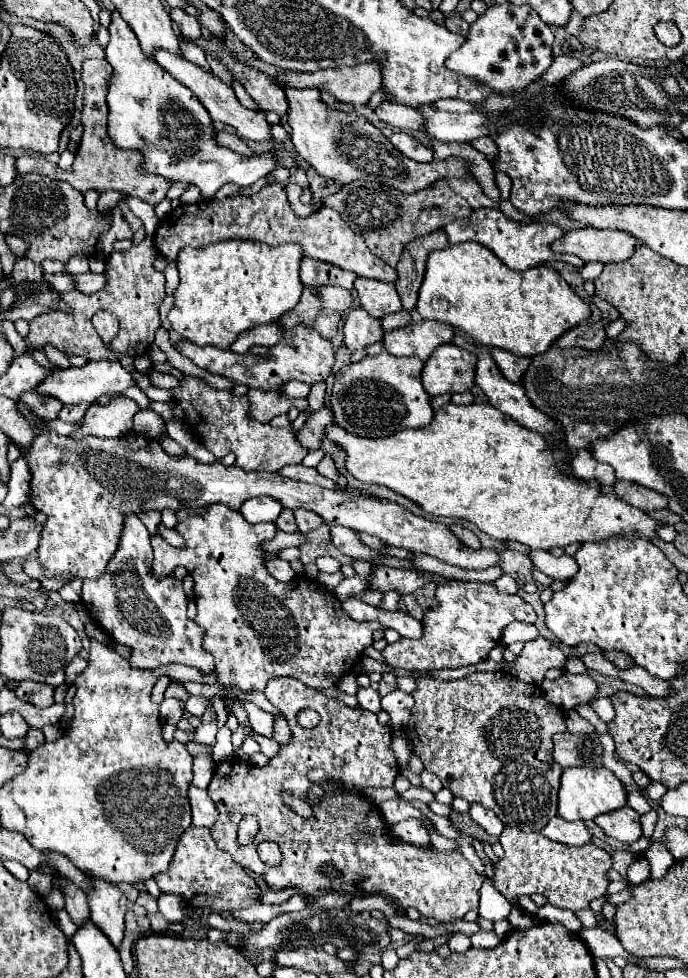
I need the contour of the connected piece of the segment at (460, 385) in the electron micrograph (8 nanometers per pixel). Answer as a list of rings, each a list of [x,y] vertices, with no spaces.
[[[453,343],[441,345],[427,359],[421,381],[429,395],[465,393],[475,385],[477,355]]]

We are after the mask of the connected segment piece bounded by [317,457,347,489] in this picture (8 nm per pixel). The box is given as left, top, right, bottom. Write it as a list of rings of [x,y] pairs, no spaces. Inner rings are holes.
[[[323,457],[323,461],[317,465],[317,471],[319,471],[323,477],[331,479],[339,489],[345,489],[345,487],[347,487],[345,477],[337,471],[337,467],[335,467],[335,463],[333,463],[331,457]]]

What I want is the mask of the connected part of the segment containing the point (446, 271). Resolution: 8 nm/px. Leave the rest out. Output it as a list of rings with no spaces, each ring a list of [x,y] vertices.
[[[457,243],[429,253],[425,263],[425,277],[419,289],[417,311],[423,319],[437,319],[463,329],[475,343],[507,349],[525,357],[547,351],[551,343],[561,333],[565,333],[565,329],[571,329],[591,315],[589,305],[583,303],[583,299],[567,285],[559,271],[545,265],[537,265],[525,271],[513,271],[503,261],[497,261],[495,253],[481,243]]]

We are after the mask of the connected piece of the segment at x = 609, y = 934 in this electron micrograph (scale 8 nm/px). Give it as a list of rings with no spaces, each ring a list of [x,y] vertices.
[[[595,927],[593,931],[585,931],[585,933],[579,933],[579,935],[581,935],[581,939],[587,943],[589,951],[593,953],[593,957],[599,957],[599,959],[623,957],[623,959],[633,961],[633,957],[629,957],[629,955],[625,953],[623,945],[619,943],[619,939],[615,937],[613,931]]]

